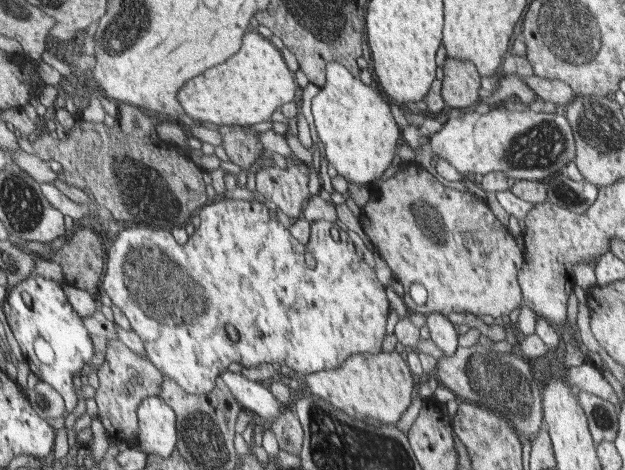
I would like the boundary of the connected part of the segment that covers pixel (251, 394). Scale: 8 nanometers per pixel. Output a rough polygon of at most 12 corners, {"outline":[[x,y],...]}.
{"outline":[[227,369],[221,376],[245,411],[262,422],[286,405],[259,382]]}

